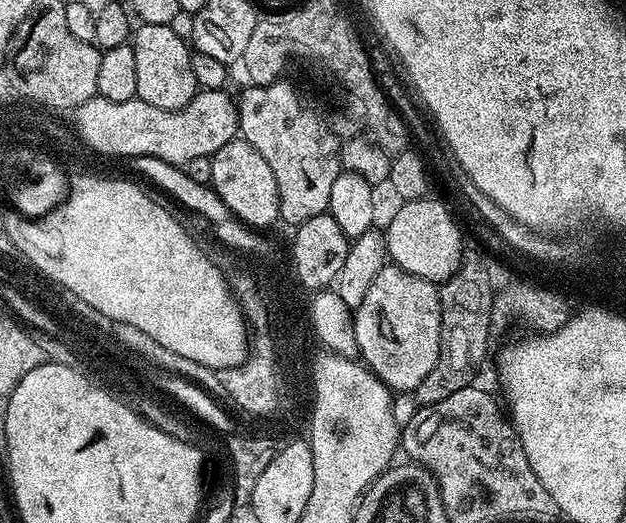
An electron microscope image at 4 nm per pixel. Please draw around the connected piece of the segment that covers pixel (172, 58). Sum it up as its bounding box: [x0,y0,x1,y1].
[131,24,198,108]

